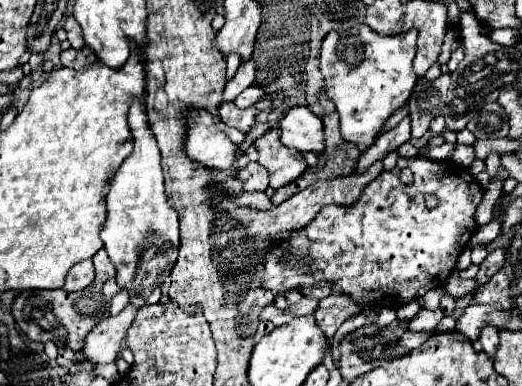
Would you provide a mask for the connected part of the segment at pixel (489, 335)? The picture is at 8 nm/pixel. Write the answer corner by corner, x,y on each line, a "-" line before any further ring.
484,326
482,334
480,334
480,342
482,342
484,352
492,358
498,348
498,330
494,326

